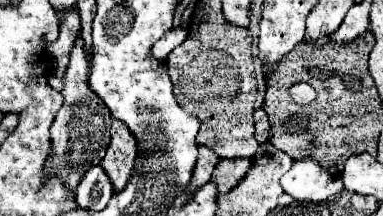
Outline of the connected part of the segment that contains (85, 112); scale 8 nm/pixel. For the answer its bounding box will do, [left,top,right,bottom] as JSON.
[46,34,112,192]

